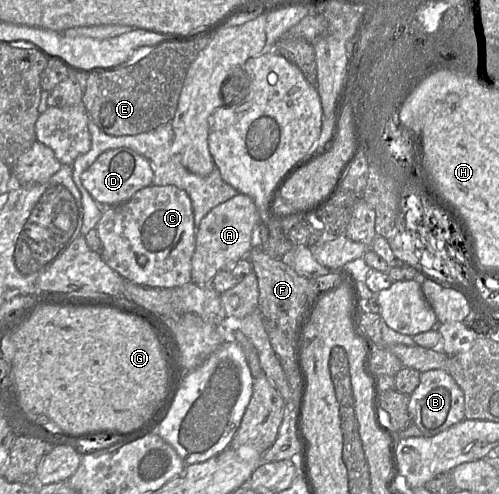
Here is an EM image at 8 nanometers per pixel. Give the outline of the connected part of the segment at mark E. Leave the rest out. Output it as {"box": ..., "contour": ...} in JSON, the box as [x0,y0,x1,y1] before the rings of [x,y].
{"box":[82,37,211,136],"contour":[[[211,37],[190,42],[164,41],[135,63],[90,71],[82,98],[90,119],[113,136],[137,135],[171,123],[188,69],[210,40]]]}

